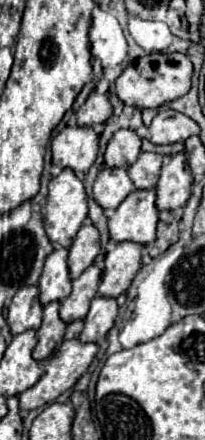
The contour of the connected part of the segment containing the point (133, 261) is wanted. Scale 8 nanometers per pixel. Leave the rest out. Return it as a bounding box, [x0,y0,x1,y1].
[99,242,143,298]

